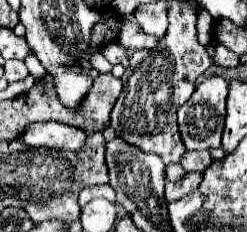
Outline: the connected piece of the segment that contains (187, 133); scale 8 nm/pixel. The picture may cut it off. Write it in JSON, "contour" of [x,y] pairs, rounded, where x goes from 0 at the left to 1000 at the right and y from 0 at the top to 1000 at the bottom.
{"contour":[[[891,323],[834,332],[785,392],[785,409],[721,470],[721,547],[737,573],[737,608],[761,651],[810,642],[866,642],[891,634],[891,591],[907,556],[907,496],[915,496],[915,409],[923,358]]]}

